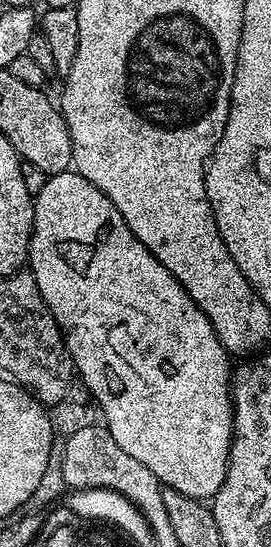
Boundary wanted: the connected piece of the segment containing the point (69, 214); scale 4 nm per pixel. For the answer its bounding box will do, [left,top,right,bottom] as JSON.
[29,169,233,501]

